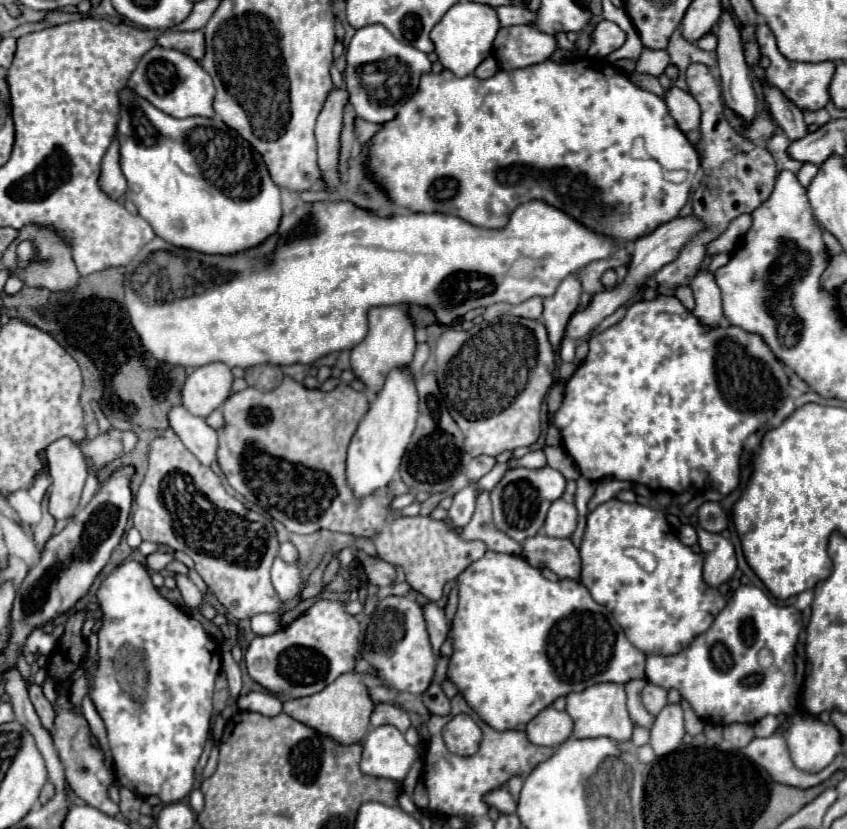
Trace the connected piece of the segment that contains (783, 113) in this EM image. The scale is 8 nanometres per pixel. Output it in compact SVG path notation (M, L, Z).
M763 85L765 89L765 99L771 107L771 115L773 119L777 121L777 125L787 133L789 141L797 141L801 137L807 135L807 125L803 121L803 113L791 103L787 101L777 89L769 87L769 85Z

